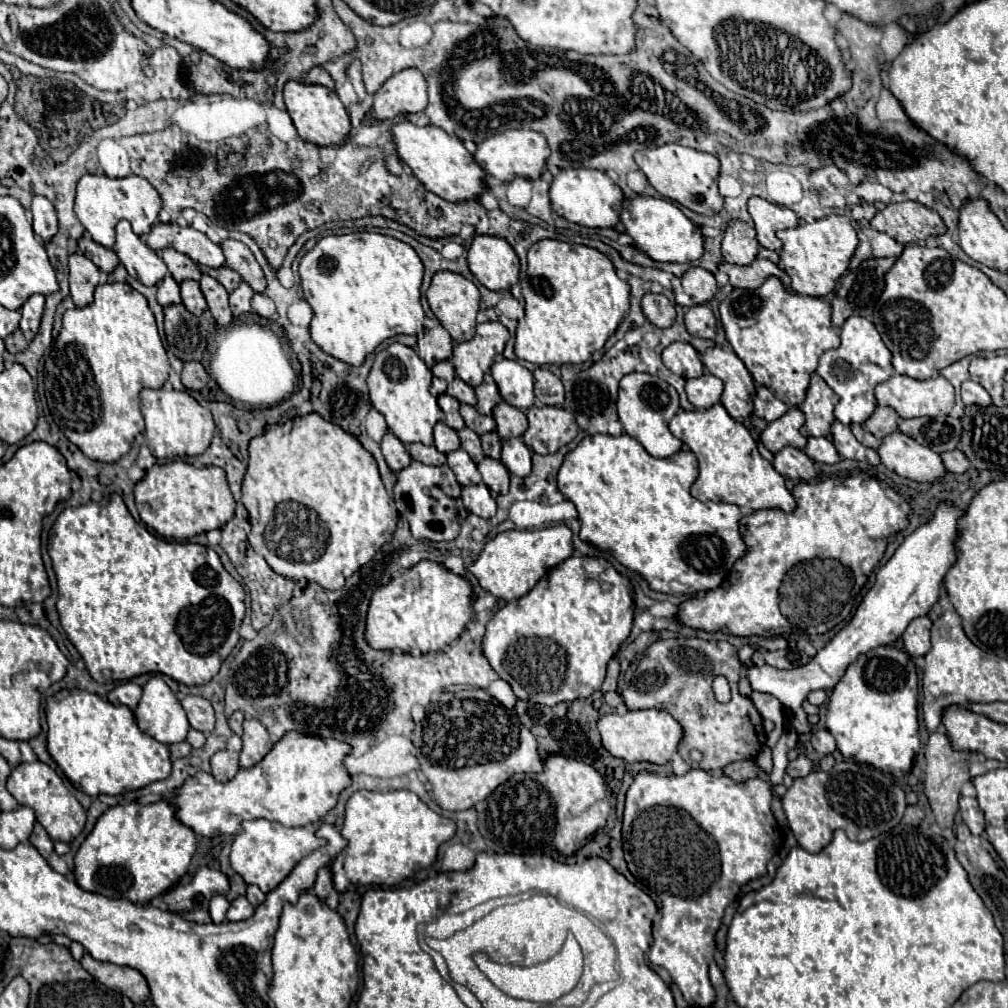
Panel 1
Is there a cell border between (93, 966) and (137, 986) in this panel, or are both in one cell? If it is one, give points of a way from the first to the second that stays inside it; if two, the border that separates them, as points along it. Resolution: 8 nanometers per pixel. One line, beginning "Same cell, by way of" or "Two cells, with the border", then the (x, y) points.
Same cell, by way of (102, 969)

